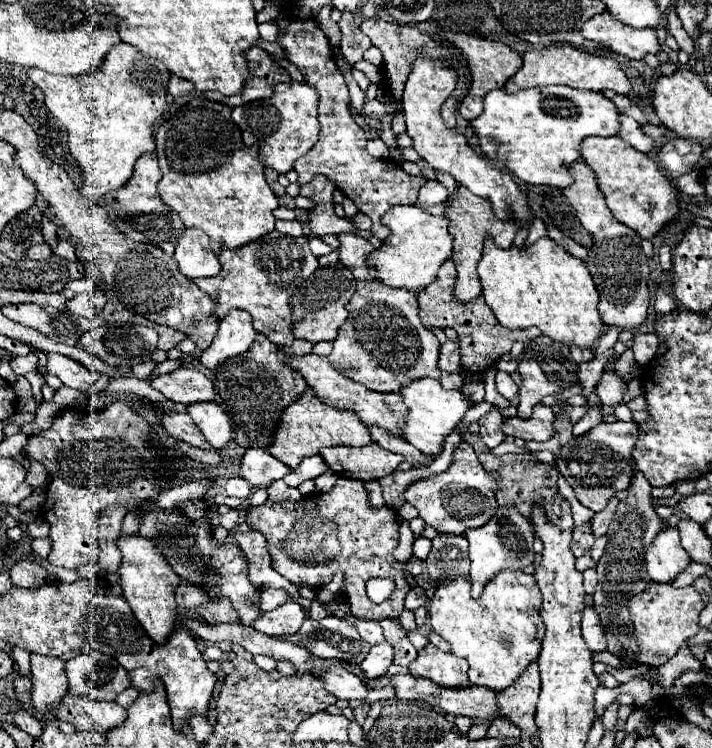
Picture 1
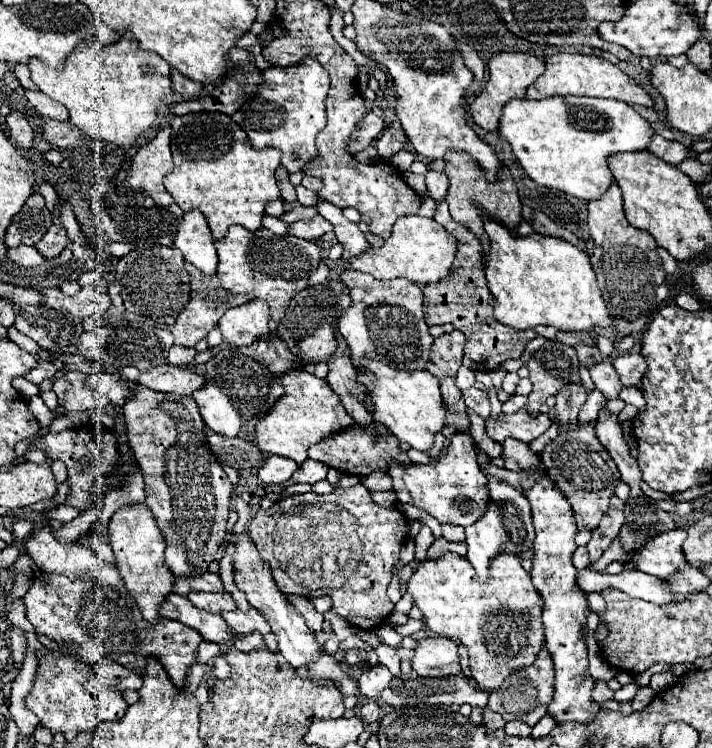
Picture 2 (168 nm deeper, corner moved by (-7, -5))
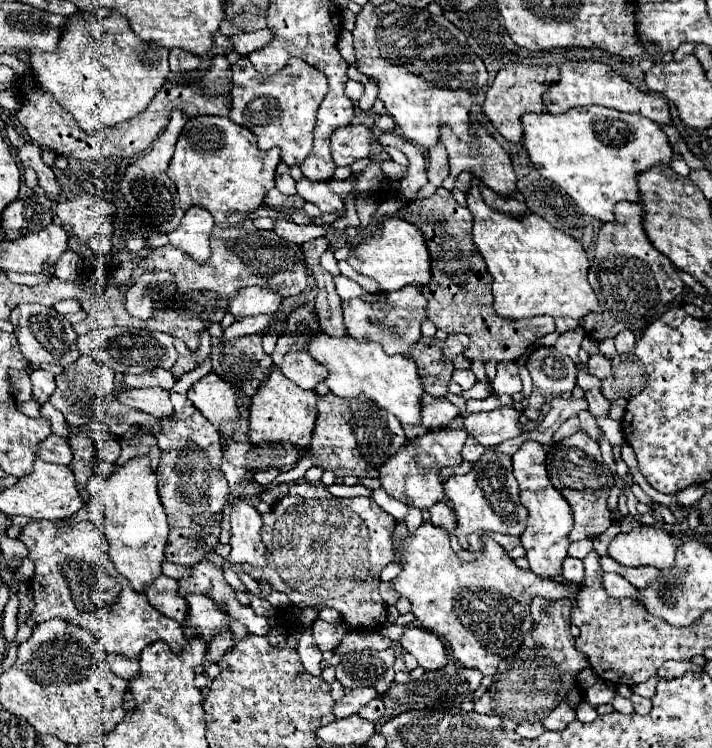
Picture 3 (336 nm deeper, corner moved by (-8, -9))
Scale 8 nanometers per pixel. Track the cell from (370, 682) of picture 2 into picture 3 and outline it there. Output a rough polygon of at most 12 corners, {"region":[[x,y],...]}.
{"region":[[355,688],[335,700],[335,718],[347,718],[377,698],[375,688]]}

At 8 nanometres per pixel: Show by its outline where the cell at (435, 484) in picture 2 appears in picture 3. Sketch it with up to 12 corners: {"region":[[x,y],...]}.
{"region":[[427,430],[379,468],[419,510],[447,502],[439,470],[461,464],[465,430]]}

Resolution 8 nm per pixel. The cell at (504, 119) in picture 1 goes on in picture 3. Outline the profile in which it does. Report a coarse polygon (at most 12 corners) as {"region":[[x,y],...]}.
{"region":[[603,106],[525,114],[539,174],[601,222],[669,166],[655,122]]}

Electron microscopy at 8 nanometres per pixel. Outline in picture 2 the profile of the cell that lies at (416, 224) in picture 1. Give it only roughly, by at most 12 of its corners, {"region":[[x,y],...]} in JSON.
{"region":[[402,216],[382,248],[350,266],[420,286],[448,276],[456,240],[432,218]]}

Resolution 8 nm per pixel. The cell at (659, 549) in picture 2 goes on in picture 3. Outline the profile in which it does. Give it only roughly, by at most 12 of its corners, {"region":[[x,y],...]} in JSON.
{"region":[[619,532],[607,554],[623,566],[671,568],[679,538]]}

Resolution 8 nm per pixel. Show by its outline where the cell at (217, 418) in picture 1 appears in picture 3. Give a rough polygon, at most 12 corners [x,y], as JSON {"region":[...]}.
{"region":[[209,372],[187,398],[215,426],[239,420],[231,384]]}

